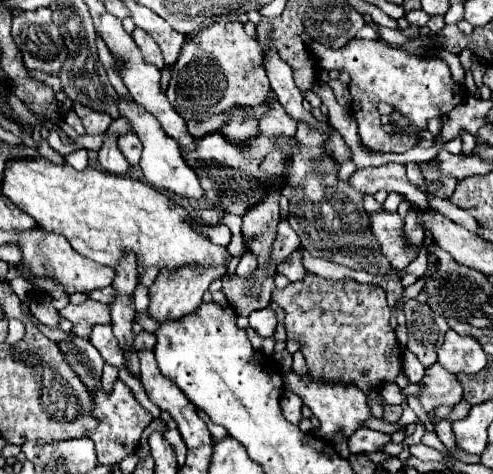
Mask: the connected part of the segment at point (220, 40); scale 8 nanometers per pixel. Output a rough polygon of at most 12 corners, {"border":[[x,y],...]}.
{"border":[[238,18],[184,42],[166,96],[186,120],[260,106],[270,82]]}

